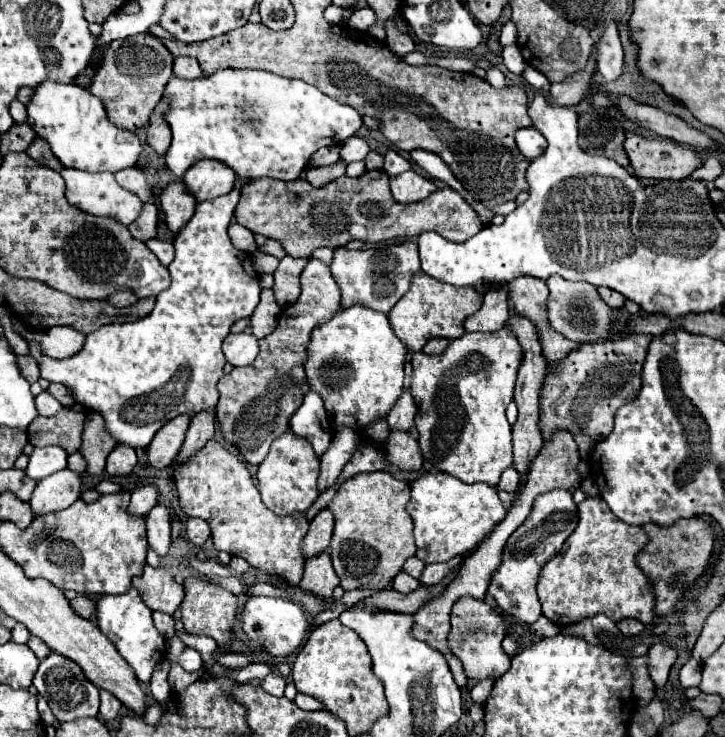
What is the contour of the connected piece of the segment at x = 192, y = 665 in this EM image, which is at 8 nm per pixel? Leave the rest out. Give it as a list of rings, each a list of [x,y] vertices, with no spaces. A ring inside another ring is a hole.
[[[185,647],[183,649],[183,653],[179,655],[179,665],[185,669],[185,671],[197,671],[197,669],[201,669],[201,665],[203,665],[203,659],[201,659],[201,655],[199,655],[199,651],[197,649],[193,649],[193,647]]]

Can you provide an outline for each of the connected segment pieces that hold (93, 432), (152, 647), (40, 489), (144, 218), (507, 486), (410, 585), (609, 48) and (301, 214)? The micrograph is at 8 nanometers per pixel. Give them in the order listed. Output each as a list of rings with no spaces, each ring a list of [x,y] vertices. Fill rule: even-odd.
[[[87,413],[85,421],[85,431],[83,431],[83,445],[81,453],[87,459],[87,473],[91,475],[101,475],[105,469],[105,459],[113,451],[117,441],[111,439],[111,435],[105,429],[105,419],[101,413]]]
[[[129,589],[123,595],[105,595],[97,601],[97,625],[101,627],[103,635],[117,647],[117,651],[125,657],[125,661],[133,667],[135,677],[141,683],[149,683],[153,667],[159,659],[163,659],[167,645],[165,637],[155,629],[151,619],[151,609],[141,601],[135,589]]]
[[[71,469],[57,471],[45,477],[43,481],[39,481],[29,501],[31,509],[35,515],[65,509],[81,495],[81,487],[83,487],[81,473],[71,471]]]
[[[145,203],[139,219],[129,225],[129,231],[135,239],[147,243],[157,235],[157,207],[153,203]]]
[[[509,467],[509,469],[503,471],[497,489],[501,489],[501,491],[509,491],[509,493],[515,493],[515,491],[517,491],[517,485],[519,485],[519,475],[517,475],[517,471],[515,471],[513,467]]]
[[[403,571],[393,579],[393,589],[399,591],[399,593],[411,593],[411,591],[415,591],[419,585],[421,585],[421,583],[419,583],[417,579],[413,579],[411,575],[407,575],[407,573],[403,573]]]
[[[609,23],[603,29],[601,41],[595,45],[597,49],[597,71],[605,82],[615,81],[623,71],[623,49],[617,33],[617,23]]]
[[[367,171],[357,179],[343,175],[319,189],[299,179],[253,179],[241,187],[235,221],[247,227],[251,233],[259,233],[267,239],[277,239],[287,255],[307,259],[317,247],[337,249],[353,239],[377,243],[397,237],[415,237],[425,231],[437,231],[441,233],[441,237],[453,243],[465,243],[483,229],[473,207],[451,187],[435,191],[423,201],[406,205],[397,203],[391,195],[389,175],[385,175],[385,171]]]

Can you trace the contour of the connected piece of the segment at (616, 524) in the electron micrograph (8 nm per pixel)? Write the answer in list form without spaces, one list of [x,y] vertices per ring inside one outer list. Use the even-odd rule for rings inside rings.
[[[589,497],[579,503],[579,525],[565,541],[559,555],[549,559],[537,583],[537,595],[543,615],[565,627],[597,613],[613,621],[637,619],[651,623],[655,619],[653,585],[635,563],[637,553],[649,543],[649,535],[641,527],[633,527],[615,517],[601,497]]]

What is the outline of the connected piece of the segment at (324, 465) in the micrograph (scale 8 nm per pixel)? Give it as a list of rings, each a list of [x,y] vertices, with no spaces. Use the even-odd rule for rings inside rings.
[[[343,427],[335,435],[335,439],[331,441],[329,451],[321,457],[321,473],[319,473],[319,481],[317,481],[319,493],[323,493],[323,491],[327,491],[329,487],[335,485],[339,473],[349,463],[357,445],[359,445],[359,437],[349,427]]]

